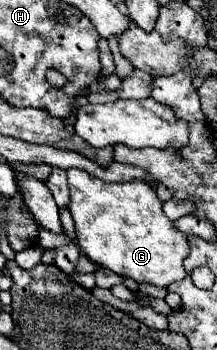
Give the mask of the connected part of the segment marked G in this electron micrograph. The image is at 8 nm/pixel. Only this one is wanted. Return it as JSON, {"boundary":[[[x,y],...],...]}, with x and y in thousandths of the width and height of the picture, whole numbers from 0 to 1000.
{"boundary":[[[313,483],[304,494],[313,494],[313,534],[323,534],[323,586],[313,586],[313,597],[323,597],[332,626],[341,626],[341,643],[350,643],[350,689],[359,689],[359,706],[378,711],[378,723],[387,723],[424,751],[442,751],[442,757],[461,757],[461,763],[488,763],[488,769],[507,769],[507,774],[525,774],[525,780],[544,780],[544,786],[599,791],[599,797],[618,797],[618,803],[673,803],[673,809],[737,814],[737,820],[774,820],[783,809],[839,803],[839,791],[857,791],[857,774],[848,774],[848,757],[839,757],[839,746],[848,746],[848,734],[857,734],[857,723],[866,723],[857,671],[848,671],[839,660],[820,660],[820,654],[802,649],[802,637],[756,614],[756,603],[747,603],[747,574],[728,569],[719,546],[691,540],[691,529],[673,529],[664,517],[488,523],[488,517],[470,517],[470,511],[452,511],[452,506],[424,506],[415,494],[396,494],[396,489],[378,489],[378,483]]]}

